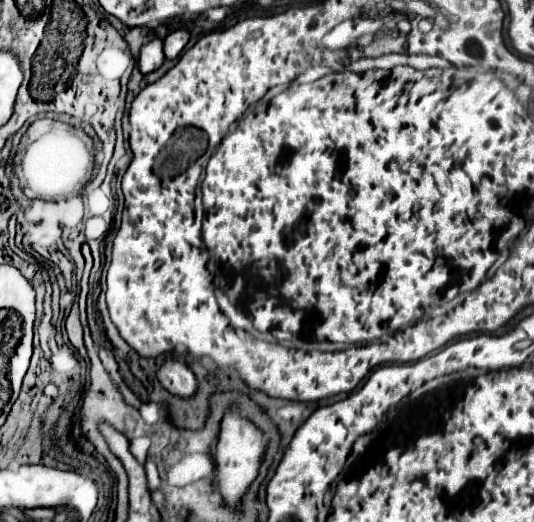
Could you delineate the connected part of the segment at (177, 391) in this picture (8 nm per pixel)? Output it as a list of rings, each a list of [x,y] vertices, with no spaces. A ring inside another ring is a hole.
[[[169,355],[163,365],[157,369],[157,379],[161,385],[179,397],[191,397],[197,391],[197,381],[187,363],[179,361],[175,355]]]

